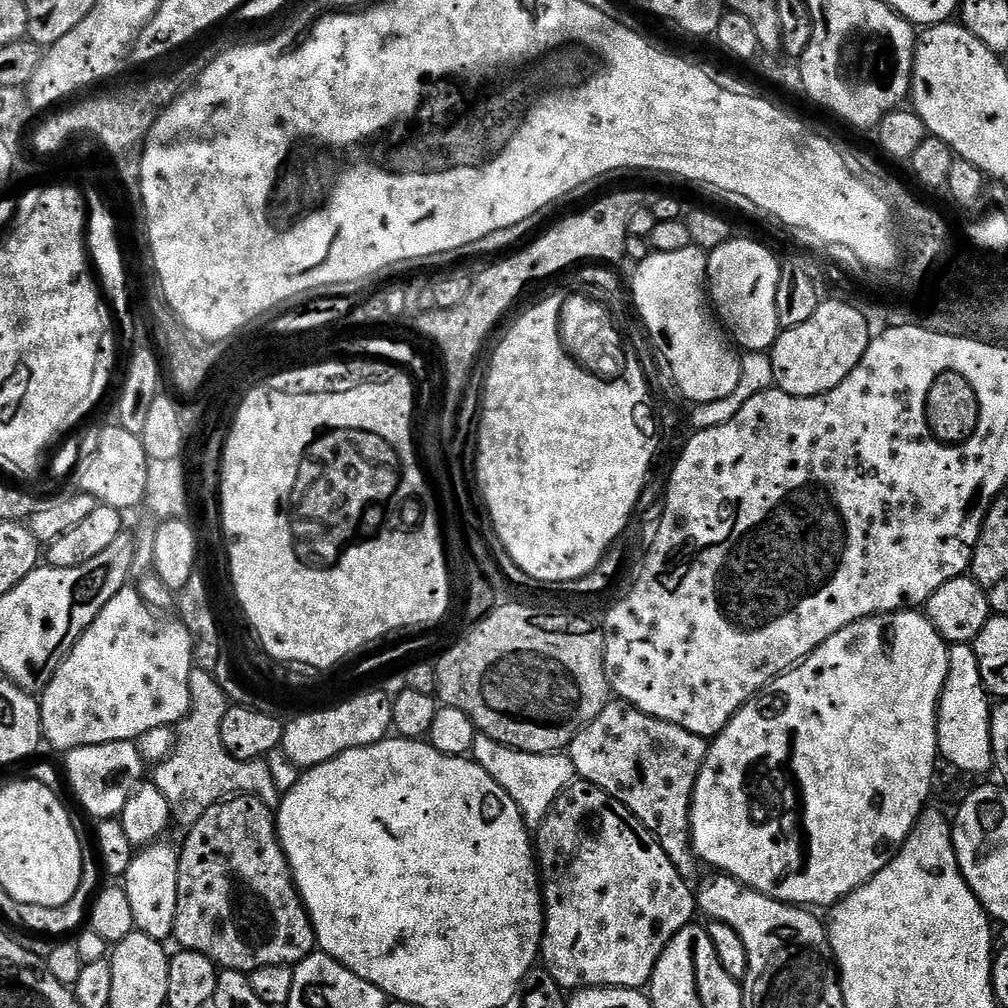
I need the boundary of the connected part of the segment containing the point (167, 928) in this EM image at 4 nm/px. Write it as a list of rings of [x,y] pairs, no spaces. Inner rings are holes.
[[[150,846],[135,853],[122,878],[126,898],[130,898],[130,910],[134,910],[135,931],[161,942],[174,933],[178,910],[178,862],[177,849]]]

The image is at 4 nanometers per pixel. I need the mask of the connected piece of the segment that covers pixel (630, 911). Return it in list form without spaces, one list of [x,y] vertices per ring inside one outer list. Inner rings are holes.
[[[577,779],[556,799],[544,825],[535,833],[534,851],[544,894],[542,960],[549,964],[545,965],[560,981],[561,989],[643,989],[674,934],[693,923],[692,915],[698,912],[689,881],[678,874],[654,833],[606,790]]]

